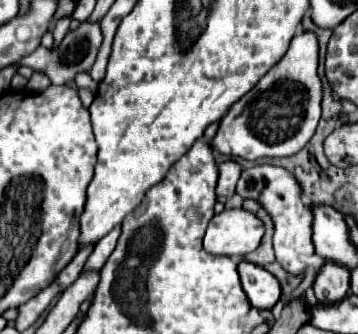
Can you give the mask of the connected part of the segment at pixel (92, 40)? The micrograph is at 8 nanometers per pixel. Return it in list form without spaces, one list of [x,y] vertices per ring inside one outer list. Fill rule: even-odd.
[[[84,20],[80,22],[80,26],[76,30],[70,30],[64,40],[60,42],[58,48],[36,48],[36,52],[28,54],[20,64],[22,66],[30,66],[34,72],[42,72],[50,78],[50,84],[54,86],[66,86],[68,82],[74,82],[76,74],[80,72],[90,72],[90,68],[94,66],[96,62],[96,56],[98,56],[98,50],[102,46],[102,30],[100,30],[100,22],[90,22],[90,20]]]

